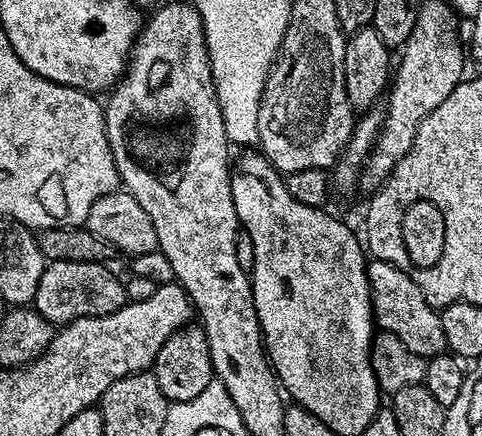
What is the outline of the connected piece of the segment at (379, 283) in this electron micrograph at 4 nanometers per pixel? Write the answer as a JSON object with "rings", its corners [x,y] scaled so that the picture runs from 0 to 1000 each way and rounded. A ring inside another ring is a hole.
{"rings":[[[772,594],[761,608],[761,635],[770,658],[770,711],[780,745],[807,766],[824,766],[849,803],[880,823],[894,823],[925,805],[927,778],[921,748],[915,745],[915,720],[882,688],[882,674],[865,656],[859,631],[830,608],[803,596]]]}

